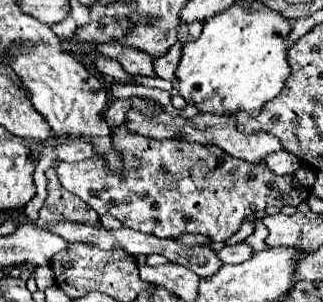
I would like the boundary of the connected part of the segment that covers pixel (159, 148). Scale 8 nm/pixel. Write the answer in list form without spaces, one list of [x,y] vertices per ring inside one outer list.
[[[121,124],[113,130],[113,144],[121,156],[125,156],[125,166],[129,168],[129,176],[125,180],[109,178],[109,172],[101,168],[101,160],[83,160],[75,164],[55,162],[55,170],[59,182],[65,190],[77,194],[83,202],[87,202],[97,214],[111,214],[119,218],[127,228],[155,234],[159,238],[177,238],[181,234],[205,234],[215,242],[229,240],[239,228],[243,218],[265,210],[267,206],[297,206],[301,204],[301,186],[295,186],[293,176],[277,176],[273,174],[265,160],[259,164],[251,164],[239,158],[229,156],[225,150],[217,148],[217,144],[197,144],[181,138],[165,138],[155,140],[149,136],[133,134],[127,124]]]

